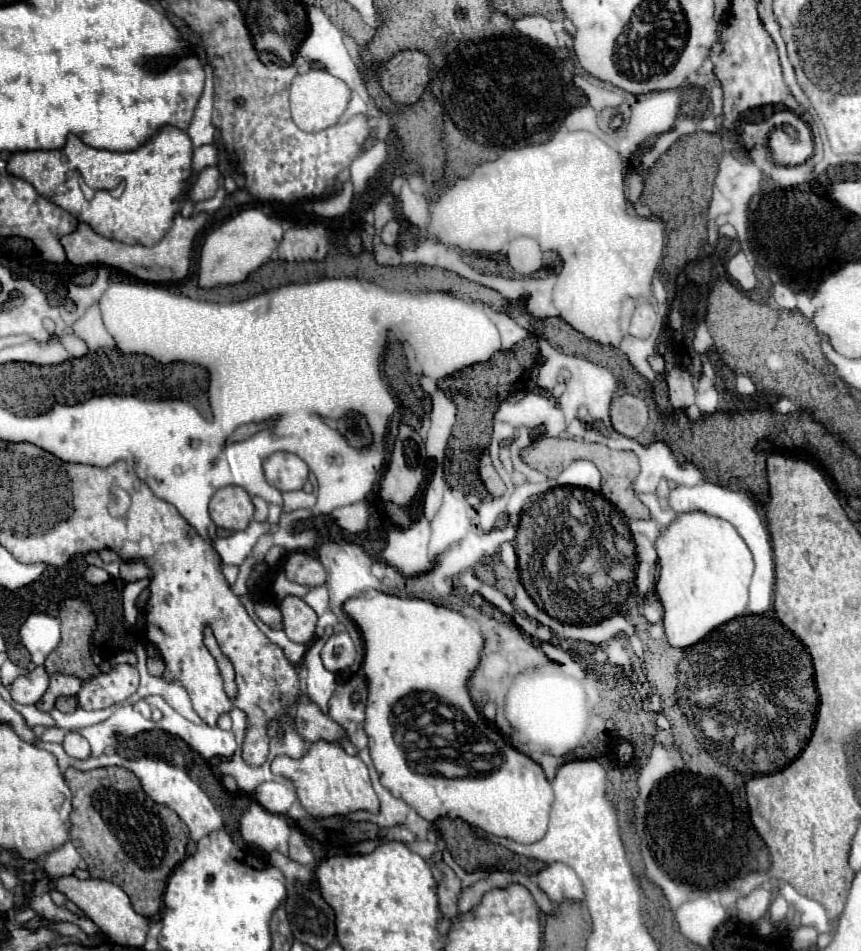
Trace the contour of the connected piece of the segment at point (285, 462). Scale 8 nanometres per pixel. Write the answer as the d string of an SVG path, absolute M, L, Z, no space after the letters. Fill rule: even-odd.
M276 452L264 462L266 480L286 492L286 490L302 490L304 482L308 480L308 466L302 458L290 452Z

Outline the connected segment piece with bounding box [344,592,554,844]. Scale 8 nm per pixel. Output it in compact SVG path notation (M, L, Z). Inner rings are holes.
M366 592L362 596L350 598L344 604L344 610L358 624L364 641L365 655L358 671L366 676L366 684L368 684L364 730L366 730L368 740L370 740L368 748L370 748L374 768L380 774L380 782L394 796L400 796L406 804L410 804L428 822L434 822L438 816L450 816L450 818L460 816L469 824L480 826L482 830L486 830L494 836L512 838L520 844L532 844L532 842L542 840L542 836L546 834L546 828L548 828L548 814L550 814L550 808L552 808L552 802L554 802L552 784L546 780L540 764L536 764L526 754L514 750L510 746L510 742L506 738L502 738L502 734L498 734L490 724L486 724L486 720L476 712L476 708L470 700L470 694L468 694L466 680L476 670L482 646L484 646L484 638L480 634L478 624L470 618L464 618L456 610L436 606L432 602L426 602L426 600L398 598L398 596L384 594L384 592ZM412 692L432 692L432 694L436 694L442 702L462 710L468 716L468 720L474 724L472 726L474 730L486 730L486 740L492 740L498 746L498 750L502 752L500 768L494 770L488 776L478 776L478 778L474 778L474 776L446 778L442 774L420 774L420 772L416 772L414 766L410 764L406 748L402 746L406 742L400 742L406 736L396 736L396 730L394 730L394 724L392 724L394 704L400 698L404 698Z

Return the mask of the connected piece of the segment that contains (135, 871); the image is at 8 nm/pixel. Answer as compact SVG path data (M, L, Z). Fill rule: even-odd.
M118 766L80 772L68 768L64 780L72 790L72 832L70 840L88 864L92 878L112 880L122 886L132 906L142 916L160 910L162 894L170 872L184 860L188 826L168 806L154 802L142 788L134 772ZM178 824L178 838L176 838Z

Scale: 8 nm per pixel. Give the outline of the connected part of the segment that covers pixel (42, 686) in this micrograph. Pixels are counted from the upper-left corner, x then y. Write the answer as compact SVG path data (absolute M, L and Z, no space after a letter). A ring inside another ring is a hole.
M36 666L32 672L22 674L12 682L10 694L18 704L36 704L44 696L48 688L48 680L50 676L44 670L44 666Z

